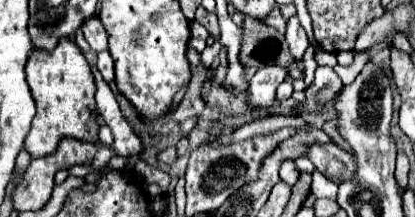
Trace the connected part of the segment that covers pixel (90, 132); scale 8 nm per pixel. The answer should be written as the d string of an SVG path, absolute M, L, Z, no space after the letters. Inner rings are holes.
M61 37L53 51L33 49L25 67L27 83L37 103L37 115L31 131L25 137L25 149L33 157L43 157L55 151L61 137L97 141L97 107L95 107L95 77L91 63L71 37Z

